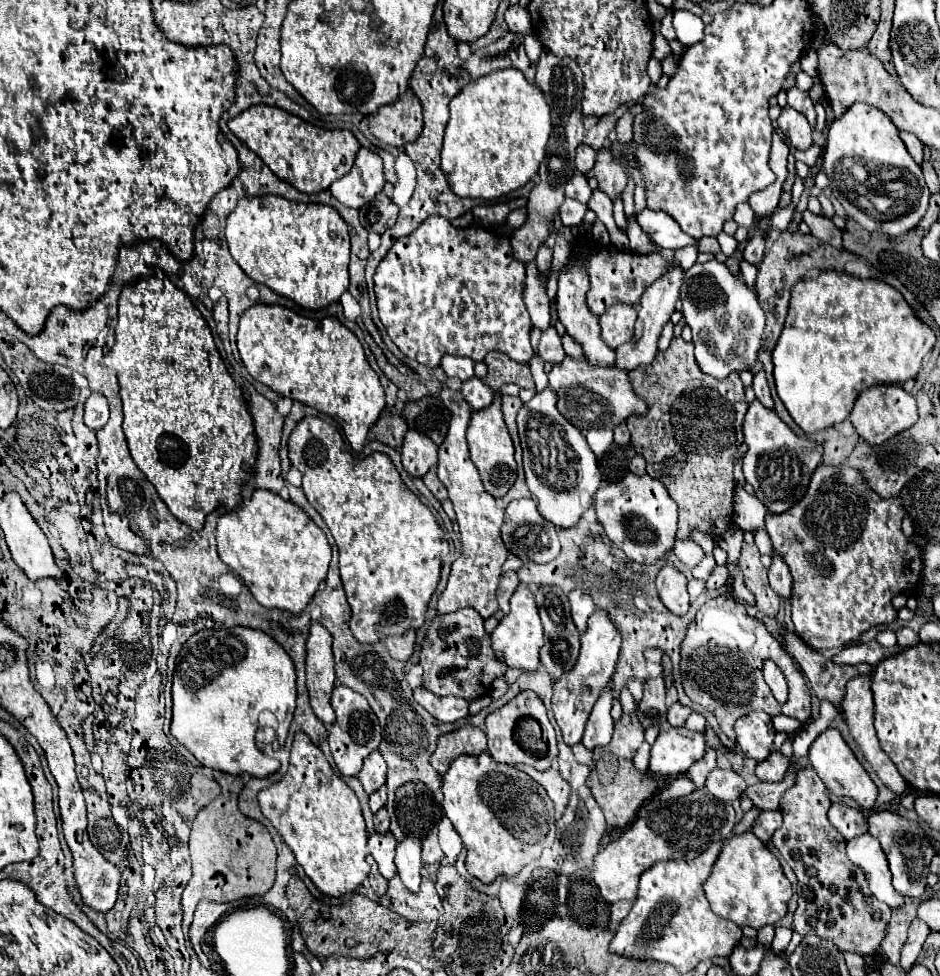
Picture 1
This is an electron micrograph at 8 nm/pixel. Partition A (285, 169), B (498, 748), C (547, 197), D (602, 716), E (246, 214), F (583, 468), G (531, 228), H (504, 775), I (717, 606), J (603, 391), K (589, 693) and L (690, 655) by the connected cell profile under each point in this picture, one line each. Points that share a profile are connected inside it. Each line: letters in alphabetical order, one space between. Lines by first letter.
A
B
C G
D
E
F
H
I L
J
K

